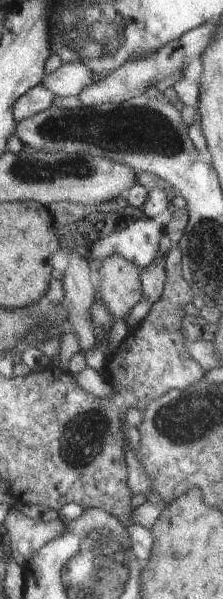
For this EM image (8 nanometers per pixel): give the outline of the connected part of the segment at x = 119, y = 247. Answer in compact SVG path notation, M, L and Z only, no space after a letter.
M153 218L130 220L122 230L113 230L109 235L93 242L88 257L101 260L116 253L136 266L144 268L159 254L157 245L161 233L163 226L156 223Z

